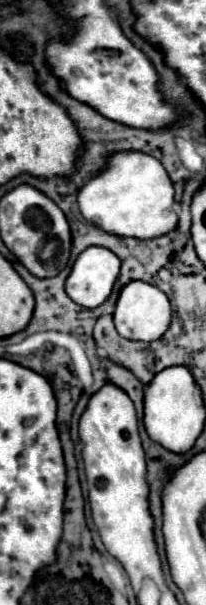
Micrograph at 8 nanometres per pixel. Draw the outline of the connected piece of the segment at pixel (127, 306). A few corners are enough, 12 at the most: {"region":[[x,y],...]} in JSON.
{"region":[[135,280],[113,318],[123,338],[153,342],[171,324],[169,298]]}

